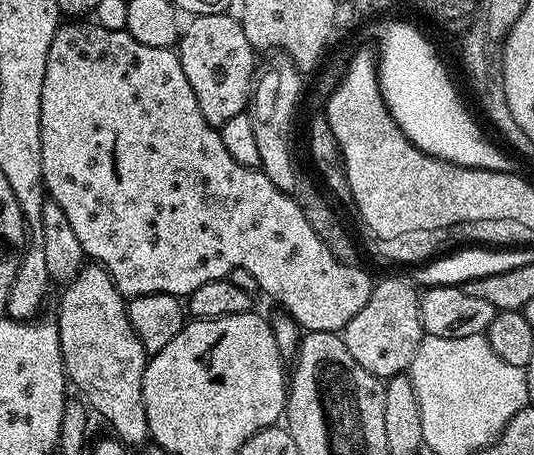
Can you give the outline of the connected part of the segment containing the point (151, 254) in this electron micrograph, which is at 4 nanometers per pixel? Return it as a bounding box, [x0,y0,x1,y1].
[41,23,373,333]

